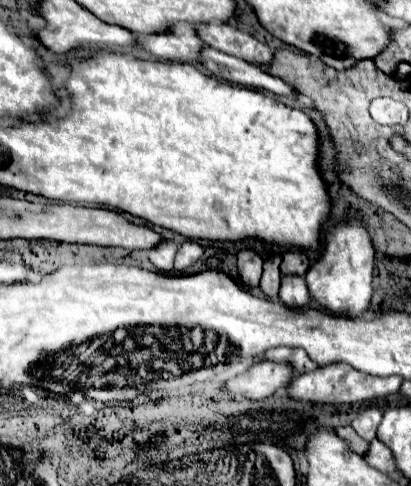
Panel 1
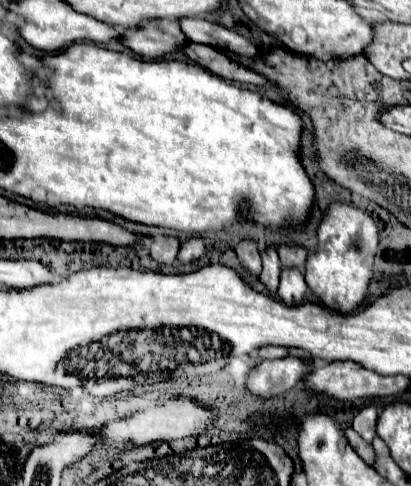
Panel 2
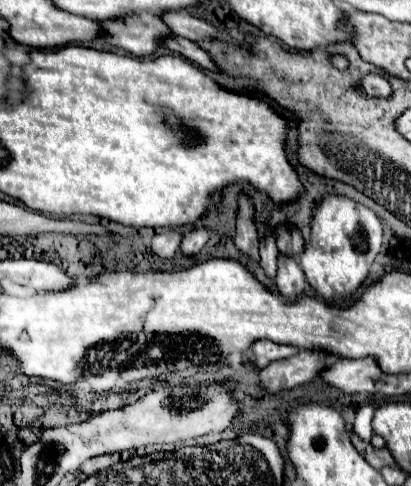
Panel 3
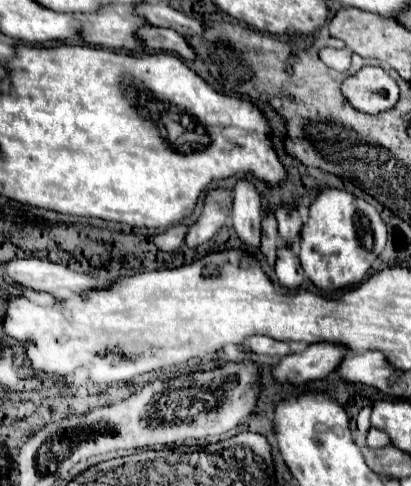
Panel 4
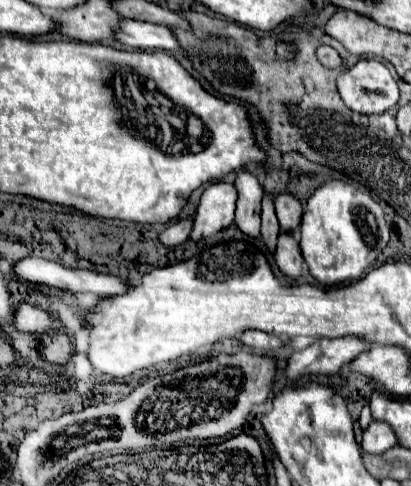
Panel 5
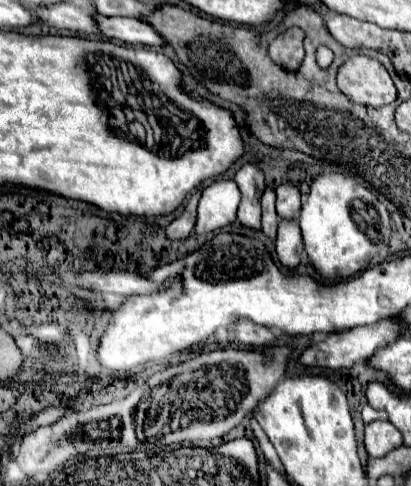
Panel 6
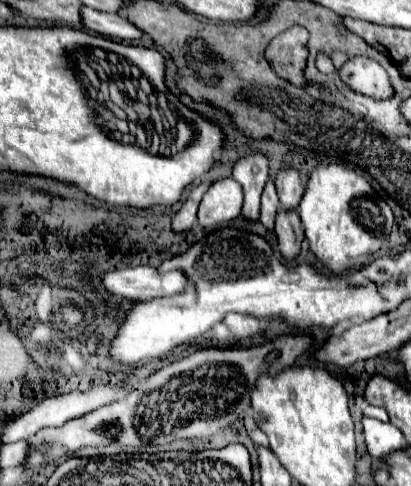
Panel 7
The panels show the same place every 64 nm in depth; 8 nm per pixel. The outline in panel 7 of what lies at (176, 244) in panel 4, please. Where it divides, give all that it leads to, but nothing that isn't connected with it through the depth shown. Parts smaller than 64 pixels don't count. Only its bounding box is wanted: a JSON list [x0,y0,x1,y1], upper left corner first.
[172,182,208,232]

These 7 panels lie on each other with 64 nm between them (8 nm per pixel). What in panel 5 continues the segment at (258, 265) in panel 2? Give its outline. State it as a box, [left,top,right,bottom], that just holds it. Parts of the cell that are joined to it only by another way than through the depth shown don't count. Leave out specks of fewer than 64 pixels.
[234,172,264,240]

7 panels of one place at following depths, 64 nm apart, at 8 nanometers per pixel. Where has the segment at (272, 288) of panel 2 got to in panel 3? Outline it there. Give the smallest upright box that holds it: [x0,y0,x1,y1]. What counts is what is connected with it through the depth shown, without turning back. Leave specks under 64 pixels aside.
[260,236,278,278]

